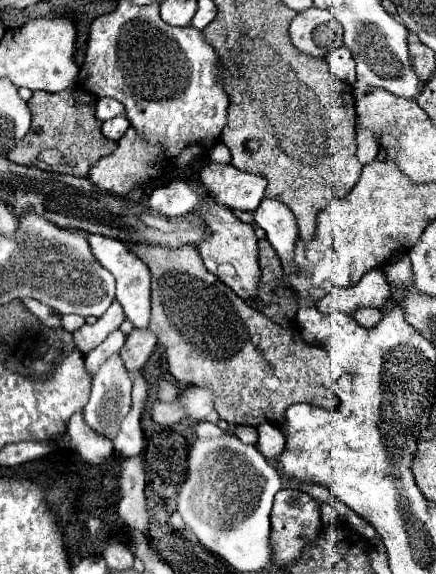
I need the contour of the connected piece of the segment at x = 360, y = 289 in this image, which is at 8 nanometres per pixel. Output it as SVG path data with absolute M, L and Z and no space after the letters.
M378 268L378 270L370 270L368 274L364 274L360 282L350 288L330 290L318 302L318 310L322 314L334 312L334 310L340 310L344 314L354 314L354 310L362 306L380 308L386 304L388 298L390 298L390 286L388 286L384 272Z

